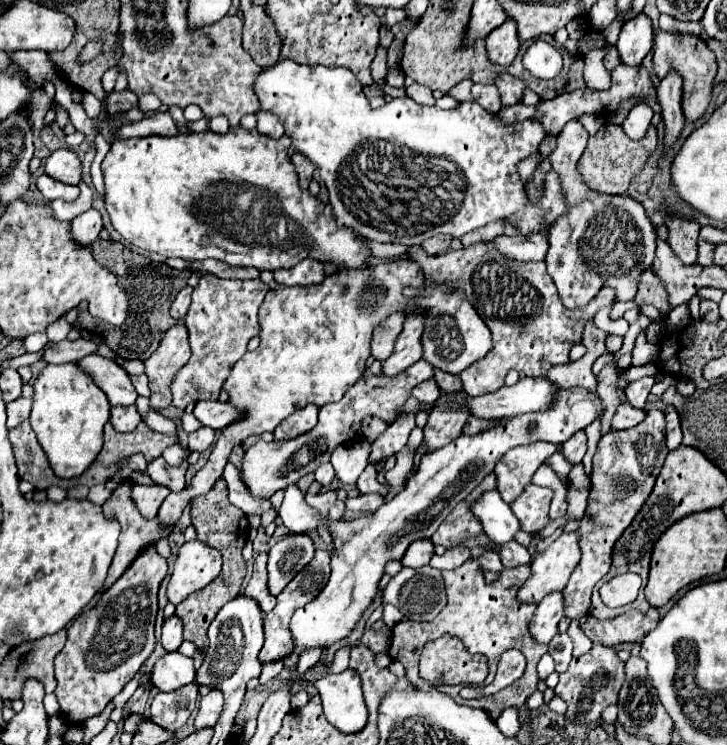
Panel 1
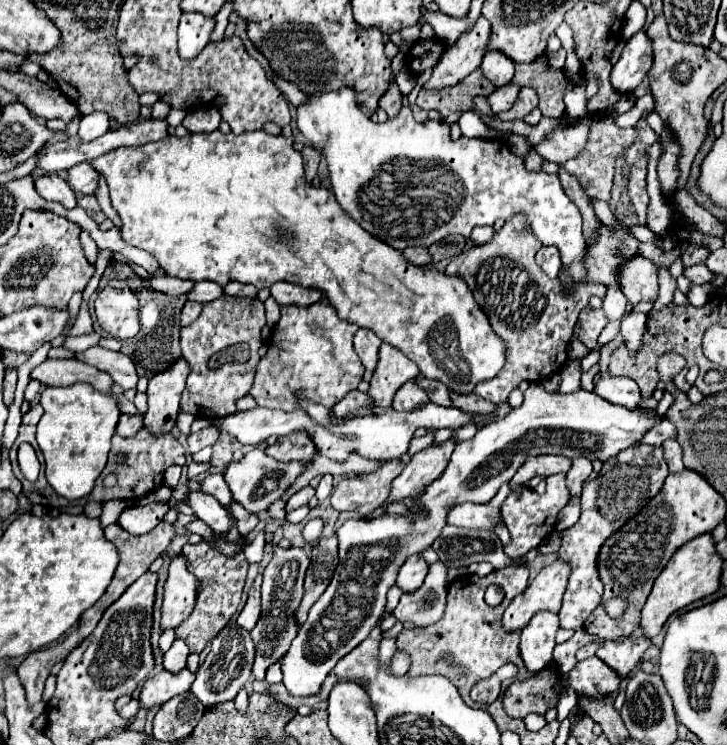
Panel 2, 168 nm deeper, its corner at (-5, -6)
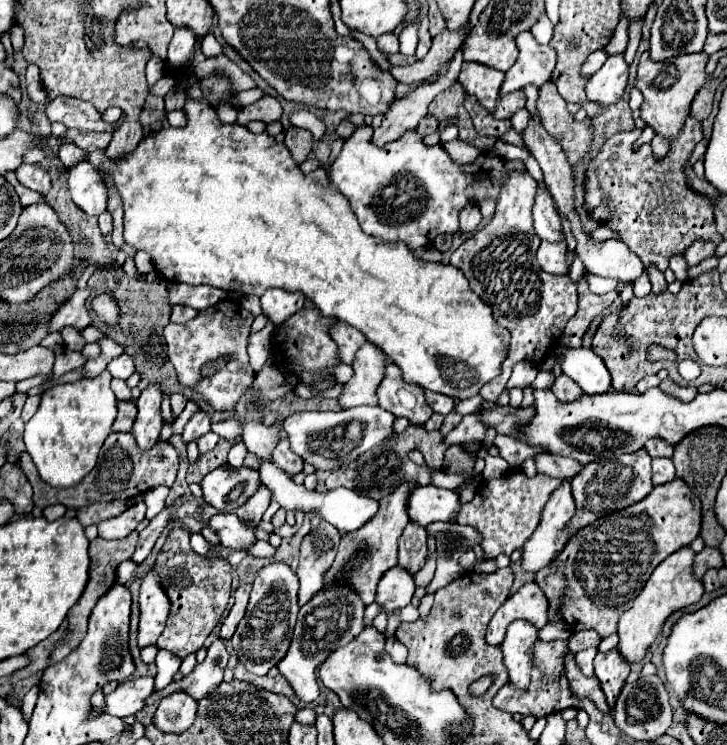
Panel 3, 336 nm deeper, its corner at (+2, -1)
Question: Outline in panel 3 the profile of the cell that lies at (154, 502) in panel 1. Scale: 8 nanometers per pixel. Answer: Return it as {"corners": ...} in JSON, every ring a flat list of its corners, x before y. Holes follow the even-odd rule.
{"corners":[[139,502,139,504,133,504,131,508,127,508,123,514,99,522,99,536,105,540,125,538,145,518,145,510,147,510,147,506,143,502]]}

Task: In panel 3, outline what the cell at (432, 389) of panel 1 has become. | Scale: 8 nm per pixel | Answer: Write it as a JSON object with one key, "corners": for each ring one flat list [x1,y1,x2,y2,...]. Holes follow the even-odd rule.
{"corners":[[389,364,385,370,385,380,379,384,377,396,381,408,395,416,405,416,411,424,425,424,433,414,433,410,425,404,423,388,405,382,397,364]]}

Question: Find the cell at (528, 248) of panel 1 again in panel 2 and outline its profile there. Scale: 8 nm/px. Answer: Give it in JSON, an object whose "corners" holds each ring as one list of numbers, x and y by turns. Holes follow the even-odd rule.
{"corners":[[542,247,538,253,536,253,536,263,542,267,542,271,548,275,548,277,558,277,560,273,560,253,556,247]]}

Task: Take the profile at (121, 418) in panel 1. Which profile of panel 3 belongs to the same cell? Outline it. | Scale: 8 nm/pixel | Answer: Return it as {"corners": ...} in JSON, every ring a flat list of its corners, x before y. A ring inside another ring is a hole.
{"corners":[[119,402,117,408,119,408,119,414,113,422,113,432,131,432,131,426,137,416,135,402]]}

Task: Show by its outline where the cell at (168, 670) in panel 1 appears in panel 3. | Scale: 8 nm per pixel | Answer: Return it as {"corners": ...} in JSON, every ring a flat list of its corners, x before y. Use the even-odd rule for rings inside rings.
{"corners":[[143,676,143,678,133,678,123,684,119,684,111,694,105,696,107,702,107,714,125,718,125,716,135,716,139,710,143,710,145,700,155,692,155,678]]}

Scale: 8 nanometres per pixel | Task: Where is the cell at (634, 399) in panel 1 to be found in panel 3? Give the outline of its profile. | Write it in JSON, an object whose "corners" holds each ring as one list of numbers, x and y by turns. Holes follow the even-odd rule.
{"corners":[[559,346,555,354,561,354,563,374,573,378,585,394,605,394,611,390,611,374,603,360,587,348,563,348]]}

